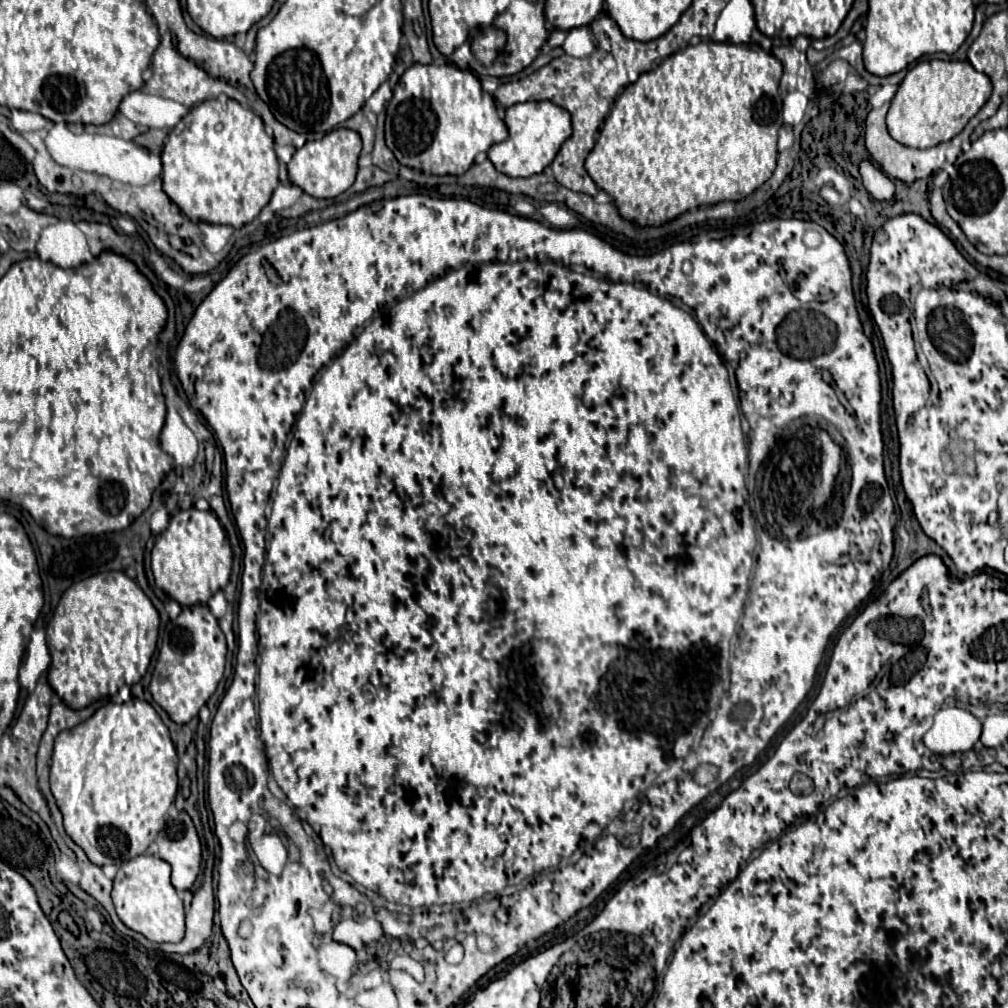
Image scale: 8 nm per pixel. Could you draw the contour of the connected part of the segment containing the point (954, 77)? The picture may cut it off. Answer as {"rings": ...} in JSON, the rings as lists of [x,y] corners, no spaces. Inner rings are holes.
{"rings":[[[919,61],[913,69],[907,71],[891,101],[887,113],[889,135],[907,147],[935,147],[961,133],[967,121],[985,105],[989,95],[989,77],[985,73],[975,71],[969,61]]]}

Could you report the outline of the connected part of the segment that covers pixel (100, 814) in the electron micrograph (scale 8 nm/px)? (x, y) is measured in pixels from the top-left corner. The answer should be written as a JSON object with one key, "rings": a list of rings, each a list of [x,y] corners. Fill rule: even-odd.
{"rings":[[[141,699],[129,703],[105,703],[75,729],[59,733],[51,759],[51,793],[63,813],[67,835],[85,851],[95,865],[123,865],[143,855],[163,829],[167,809],[177,793],[177,753],[157,711]]]}

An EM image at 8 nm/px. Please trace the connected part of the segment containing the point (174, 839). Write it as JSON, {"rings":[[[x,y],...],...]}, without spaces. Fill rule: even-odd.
{"rings":[[[181,811],[177,819],[169,819],[155,843],[159,845],[159,857],[171,865],[173,887],[187,891],[195,883],[201,865],[201,841],[191,817]]]}

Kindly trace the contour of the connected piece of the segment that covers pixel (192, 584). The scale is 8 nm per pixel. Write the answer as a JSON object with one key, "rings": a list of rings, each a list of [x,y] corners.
{"rings":[[[191,507],[173,515],[169,527],[157,535],[151,555],[155,585],[179,605],[205,605],[213,593],[227,585],[231,575],[231,545],[213,511]]]}

